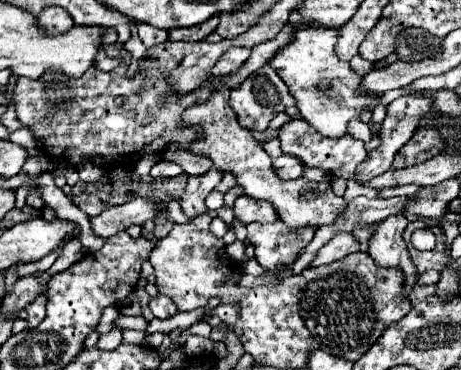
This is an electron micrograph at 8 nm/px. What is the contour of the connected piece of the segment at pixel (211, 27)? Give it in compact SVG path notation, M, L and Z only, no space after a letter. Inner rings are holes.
M218 16L206 20L206 22L198 24L198 26L190 26L190 28L182 28L182 30L172 28L172 30L168 32L168 38L170 38L170 40L186 40L186 42L188 42L188 40L204 40L210 32L216 30L216 26L218 26Z

